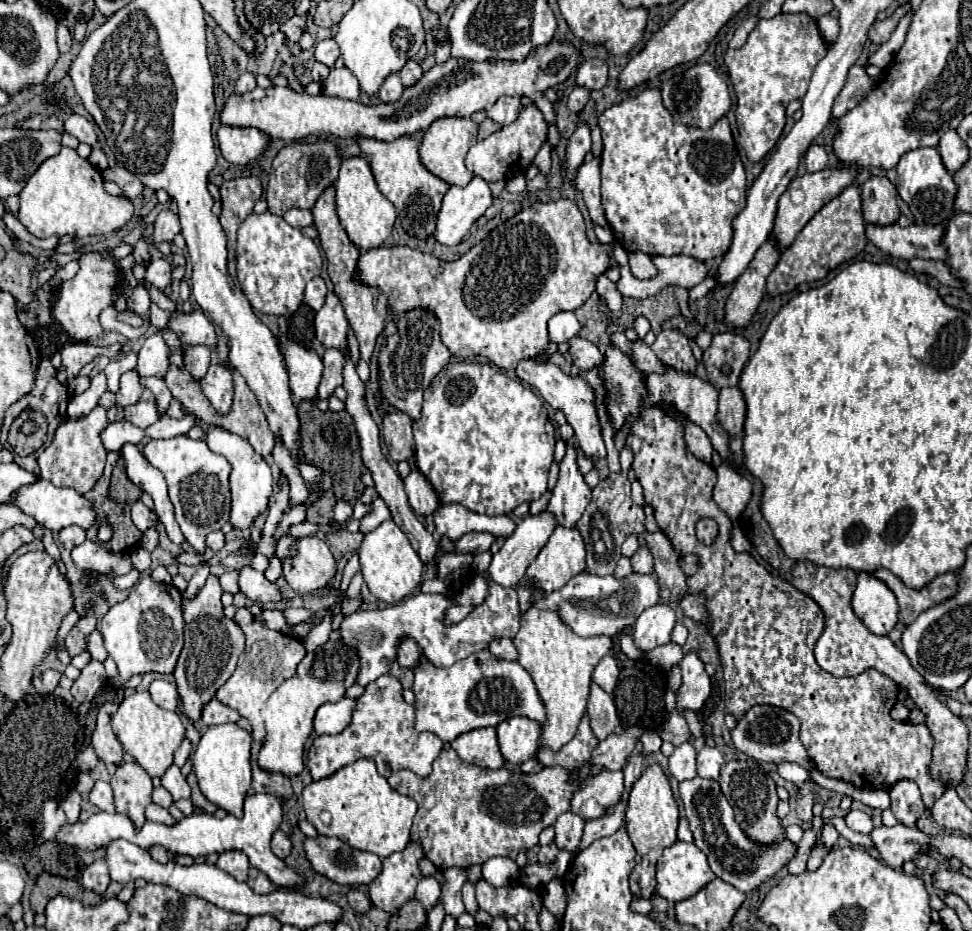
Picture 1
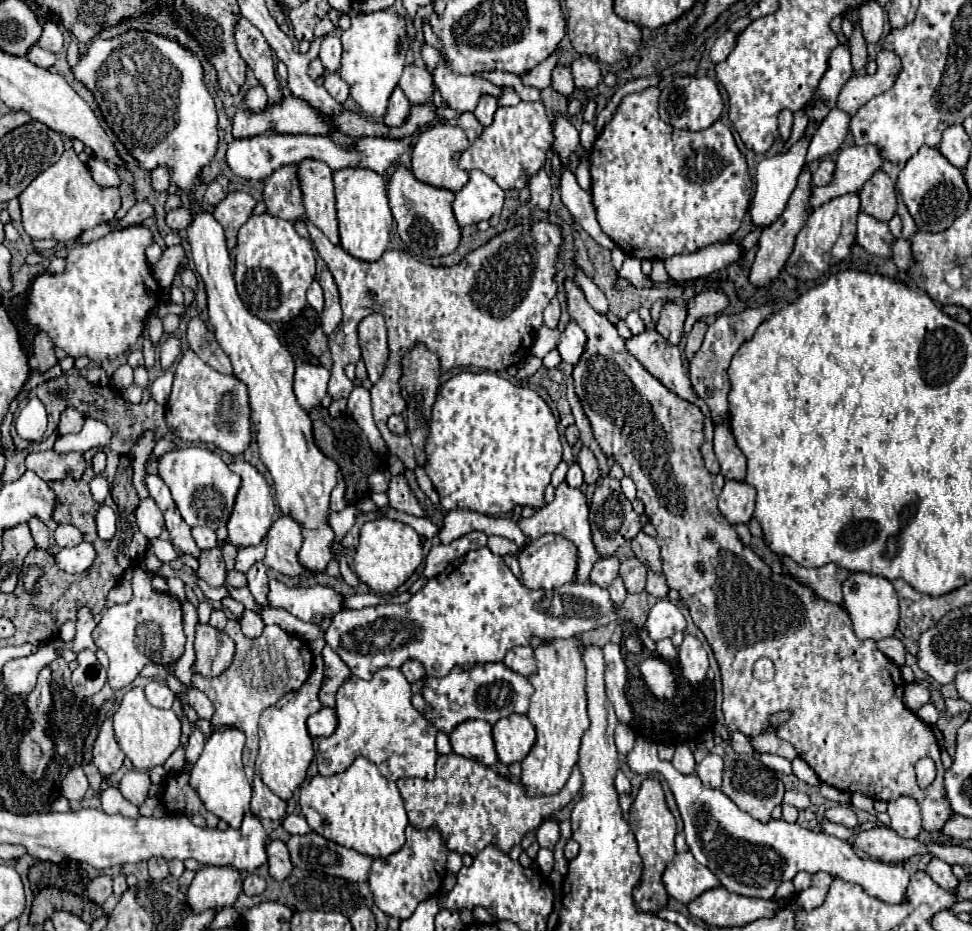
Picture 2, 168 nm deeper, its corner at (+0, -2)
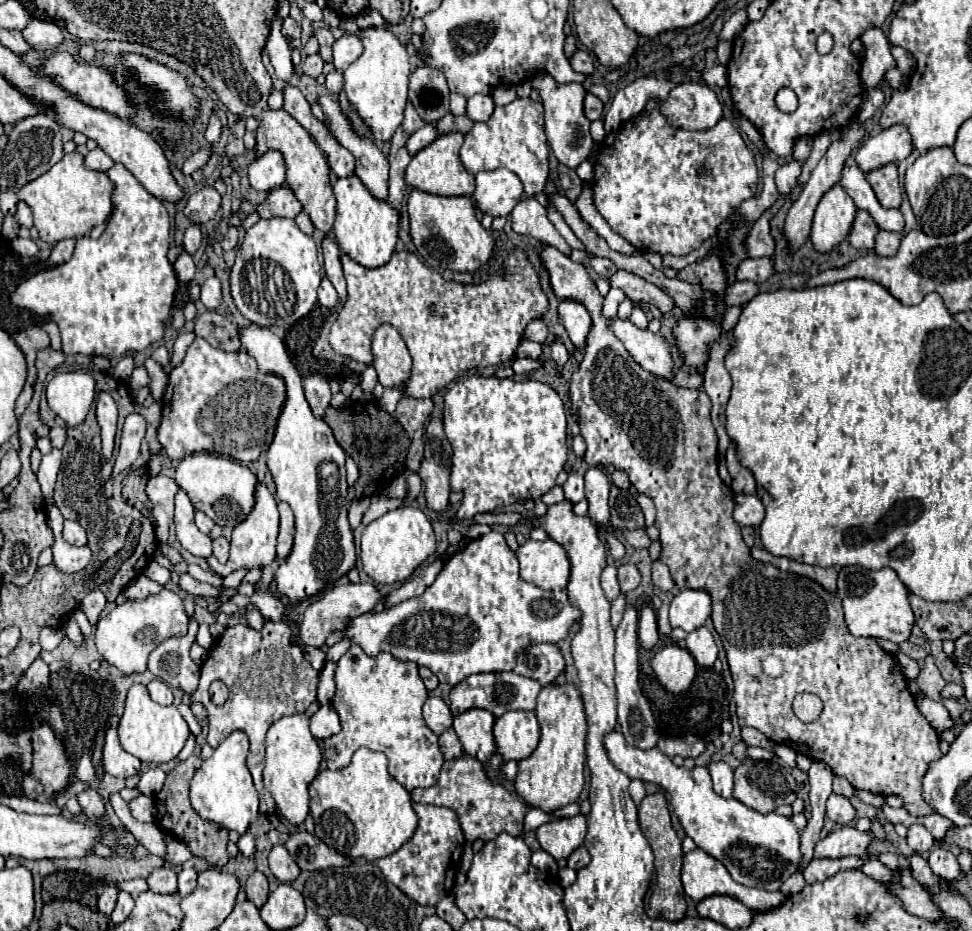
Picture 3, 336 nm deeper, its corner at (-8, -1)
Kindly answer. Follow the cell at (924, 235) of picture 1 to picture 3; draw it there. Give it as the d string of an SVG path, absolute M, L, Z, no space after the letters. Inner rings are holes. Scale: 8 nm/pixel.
M864 210L856 212L854 224L850 228L850 234L846 236L846 240L854 246L854 248L864 248L864 250L874 250L874 236L878 232L878 226L874 224L872 216Z

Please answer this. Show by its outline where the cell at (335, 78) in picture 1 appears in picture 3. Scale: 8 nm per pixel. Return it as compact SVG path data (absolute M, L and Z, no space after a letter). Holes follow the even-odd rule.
M332 70L330 74L326 74L326 84L324 84L330 92L342 92L344 90L344 78L342 72Z

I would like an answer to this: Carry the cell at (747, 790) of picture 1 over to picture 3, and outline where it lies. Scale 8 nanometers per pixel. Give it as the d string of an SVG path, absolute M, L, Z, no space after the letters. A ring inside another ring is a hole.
M744 760L734 772L734 798L760 814L768 814L774 812L776 806L796 800L796 782L790 768L778 760Z

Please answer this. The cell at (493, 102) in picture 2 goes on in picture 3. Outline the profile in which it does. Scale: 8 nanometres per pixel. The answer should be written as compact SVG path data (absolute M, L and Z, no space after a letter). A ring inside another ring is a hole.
M476 94L466 102L466 116L472 122L486 122L494 112L494 100L484 94Z

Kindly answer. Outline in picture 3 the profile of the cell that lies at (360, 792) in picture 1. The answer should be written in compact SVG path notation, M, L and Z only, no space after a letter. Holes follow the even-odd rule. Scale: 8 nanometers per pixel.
M360 748L354 752L350 766L318 772L308 788L310 814L316 824L314 834L324 844L352 860L378 860L394 854L412 838L418 826L410 794L388 774L388 760L382 752Z

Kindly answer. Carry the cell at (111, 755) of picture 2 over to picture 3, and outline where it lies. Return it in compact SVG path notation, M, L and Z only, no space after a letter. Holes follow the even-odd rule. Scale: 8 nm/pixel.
M110 728L106 732L106 744L104 744L104 770L112 776L128 778L128 776L138 774L140 766L142 762L120 746L116 728Z

